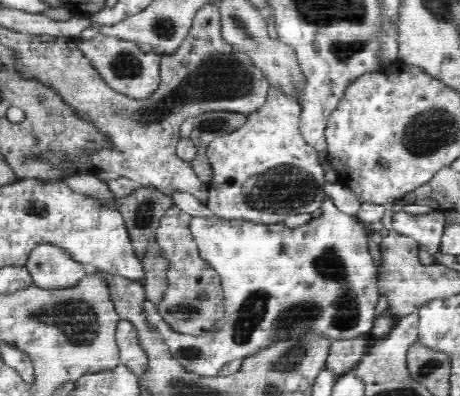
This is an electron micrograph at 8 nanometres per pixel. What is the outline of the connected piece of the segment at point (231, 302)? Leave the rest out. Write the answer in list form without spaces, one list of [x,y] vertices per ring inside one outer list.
[[[326,193],[320,208],[322,209],[322,214],[319,217],[309,220],[309,223],[298,228],[290,228],[284,222],[267,225],[264,223],[250,222],[244,219],[227,219],[219,216],[212,218],[191,217],[188,228],[197,242],[201,256],[216,269],[217,274],[221,277],[220,283],[224,294],[223,317],[218,320],[218,323],[212,330],[195,336],[189,333],[181,333],[171,328],[169,323],[163,320],[163,316],[158,313],[158,309],[154,307],[151,302],[147,302],[145,308],[145,312],[149,314],[149,324],[151,324],[153,328],[159,330],[159,333],[165,338],[169,346],[169,351],[177,358],[177,361],[183,364],[183,367],[199,375],[217,375],[219,369],[221,369],[221,366],[225,365],[225,363],[247,357],[247,355],[253,353],[255,349],[261,349],[261,347],[265,347],[265,345],[271,345],[273,341],[279,341],[279,339],[287,339],[289,335],[297,335],[297,333],[303,333],[303,331],[320,331],[332,337],[333,340],[351,339],[351,337],[355,337],[355,335],[368,333],[373,328],[375,319],[377,318],[377,311],[375,310],[377,309],[377,300],[381,294],[381,285],[379,268],[375,265],[375,261],[372,259],[371,253],[369,253],[370,230],[367,228],[367,224],[359,221],[356,216],[341,211],[336,206],[336,201],[333,201],[333,198],[330,195],[326,195]]]

